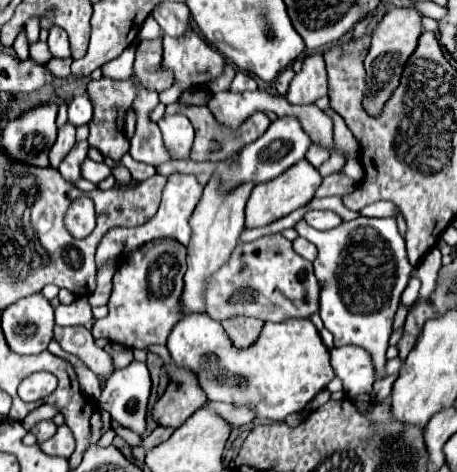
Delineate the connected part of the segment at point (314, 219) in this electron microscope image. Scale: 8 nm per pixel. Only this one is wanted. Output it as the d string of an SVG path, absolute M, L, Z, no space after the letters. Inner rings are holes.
M309 210L303 220L317 230L331 230L341 224L341 218L331 210Z

